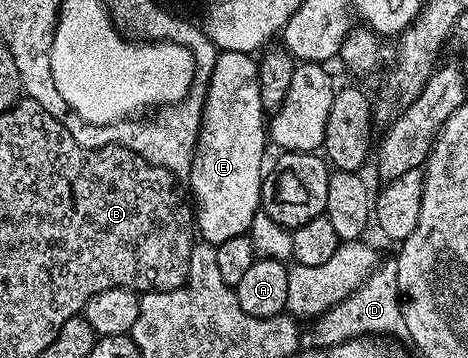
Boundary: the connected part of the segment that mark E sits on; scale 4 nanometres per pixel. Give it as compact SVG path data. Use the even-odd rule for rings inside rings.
M220 52L214 62L214 70L210 74L210 82L205 92L202 123L188 183L197 233L205 243L213 246L245 235L256 214L261 211L260 186L266 172L266 109L264 96L262 91L260 92L260 75L261 69L249 53Z

